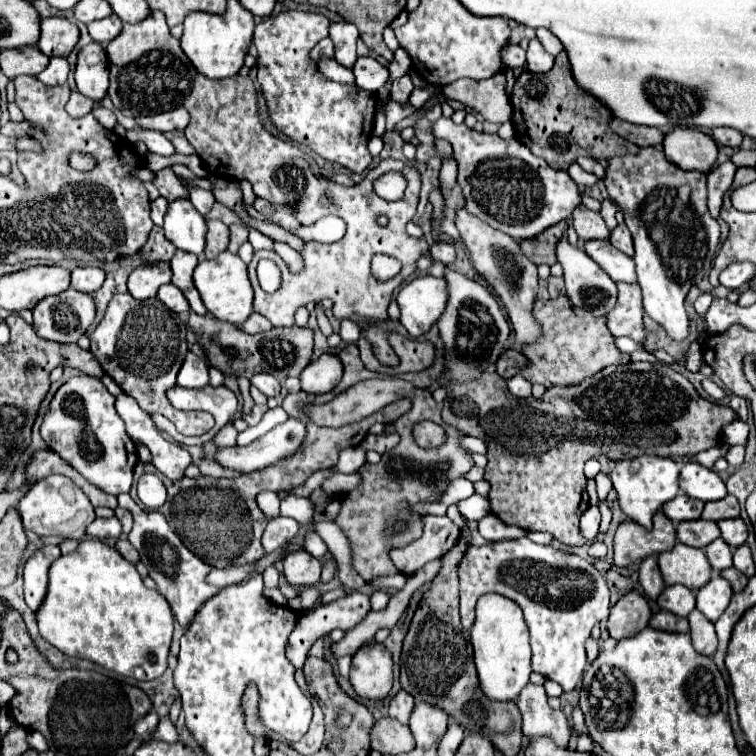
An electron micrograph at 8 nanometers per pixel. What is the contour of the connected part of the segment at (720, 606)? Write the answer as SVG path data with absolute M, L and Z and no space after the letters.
M714 576L706 586L702 586L696 594L696 608L710 620L716 622L720 614L726 610L732 598L732 586L722 576Z

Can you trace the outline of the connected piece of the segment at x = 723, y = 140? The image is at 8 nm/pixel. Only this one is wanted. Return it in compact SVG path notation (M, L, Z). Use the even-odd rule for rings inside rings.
M714 128L712 130L712 138L722 144L722 146L732 146L732 148L738 148L740 142L742 142L742 134L734 128Z

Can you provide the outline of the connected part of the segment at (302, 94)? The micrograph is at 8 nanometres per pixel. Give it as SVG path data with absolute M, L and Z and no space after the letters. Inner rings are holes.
M286 10L286 12L280 12L278 16L264 18L254 30L254 46L258 48L258 82L268 102L270 118L284 136L308 146L322 158L344 164L353 173L360 174L372 162L372 156L366 144L372 136L376 94L360 90L358 86L336 84L324 78L322 74L318 74L316 64L308 58L308 54L322 38L328 36L328 26L330 26L330 20L324 14L304 12L304 10Z

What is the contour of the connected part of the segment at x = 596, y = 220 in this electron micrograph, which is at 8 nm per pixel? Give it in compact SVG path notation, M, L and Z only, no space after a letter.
M578 206L572 216L574 216L574 228L578 232L580 242L610 238L610 230L606 228L600 212L592 212L586 206Z

